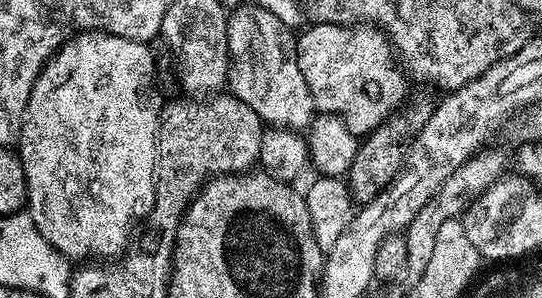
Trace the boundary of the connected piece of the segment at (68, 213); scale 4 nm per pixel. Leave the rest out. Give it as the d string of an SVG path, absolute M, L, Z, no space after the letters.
M83 30L70 37L45 64L42 72L32 86L32 94L26 103L22 115L22 129L18 131L16 151L22 159L24 178L28 182L26 208L32 222L36 222L36 230L54 249L71 262L86 262L91 258L118 258L127 251L126 243L130 240L130 227L137 220L145 221L154 209L154 181L158 167L158 122L160 119L160 103L154 93L154 56L150 53L149 43L120 38L116 34L108 34L101 30Z

